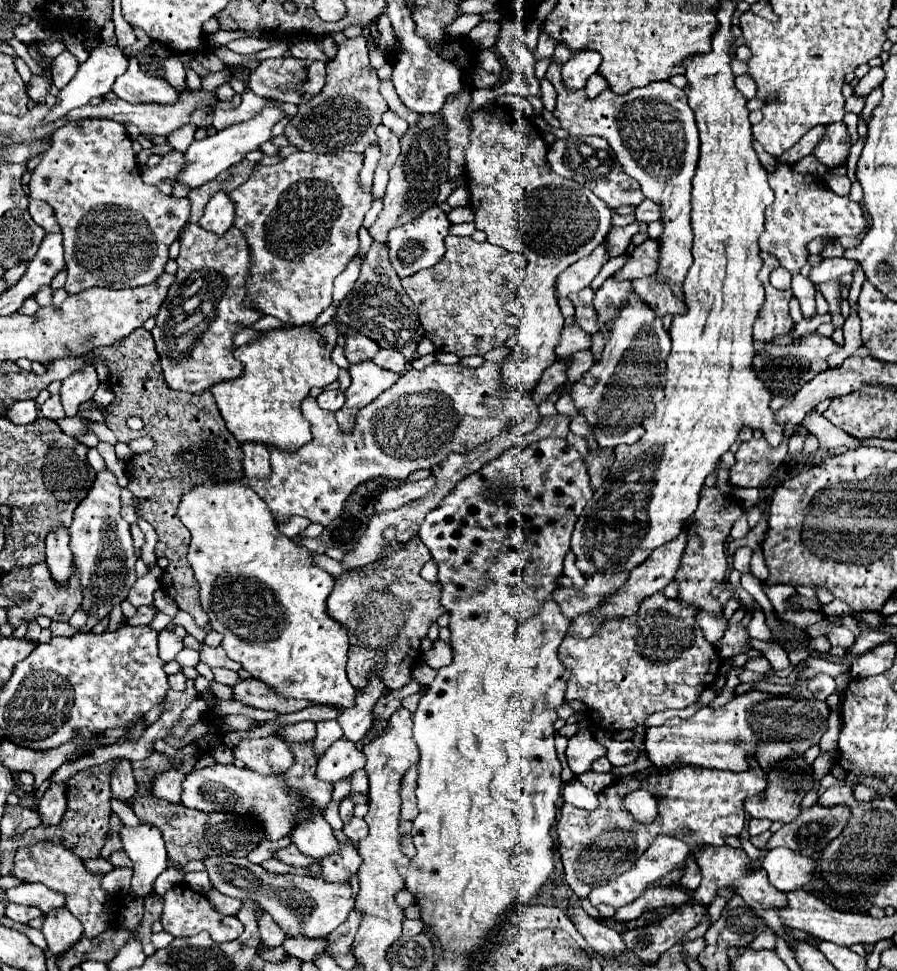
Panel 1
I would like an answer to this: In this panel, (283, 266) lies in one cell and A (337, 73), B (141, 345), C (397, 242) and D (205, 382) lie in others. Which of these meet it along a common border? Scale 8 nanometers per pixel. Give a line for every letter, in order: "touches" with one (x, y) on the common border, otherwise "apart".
A: touches (331, 153)
B: apart
C: apart
D: touches (248, 272)

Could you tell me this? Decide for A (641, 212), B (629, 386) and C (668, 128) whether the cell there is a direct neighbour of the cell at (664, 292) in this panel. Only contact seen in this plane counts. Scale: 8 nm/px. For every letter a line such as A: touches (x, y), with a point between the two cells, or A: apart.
A: apart
B: touches (643, 301)
C: touches (669, 286)

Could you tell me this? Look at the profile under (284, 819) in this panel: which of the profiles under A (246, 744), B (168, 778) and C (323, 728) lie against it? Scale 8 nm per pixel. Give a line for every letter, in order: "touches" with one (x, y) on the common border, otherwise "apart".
A: touches (278, 774)
B: touches (182, 788)
C: touches (312, 752)

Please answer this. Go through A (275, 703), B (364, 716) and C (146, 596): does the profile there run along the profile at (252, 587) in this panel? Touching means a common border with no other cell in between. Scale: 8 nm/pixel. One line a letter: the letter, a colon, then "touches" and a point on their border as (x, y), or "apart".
A: touches (279, 693)
B: touches (353, 702)
C: apart

